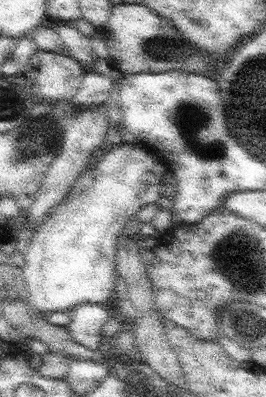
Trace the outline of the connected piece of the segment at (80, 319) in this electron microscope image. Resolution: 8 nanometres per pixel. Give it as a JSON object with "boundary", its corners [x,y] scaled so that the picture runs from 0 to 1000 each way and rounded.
{"boundary":[[[327,761],[274,776],[263,816],[252,831],[271,854],[312,877],[338,877],[372,894],[376,861],[383,861],[383,829],[406,814],[421,791],[406,766]]]}

